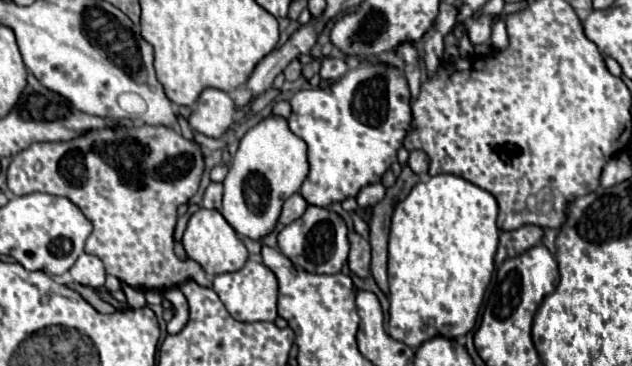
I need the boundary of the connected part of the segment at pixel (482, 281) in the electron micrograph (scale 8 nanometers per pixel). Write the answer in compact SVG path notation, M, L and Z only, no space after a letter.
M441 173L441 175L435 175L427 181L419 181L411 193L395 207L395 213L393 213L393 221L391 221L391 235L389 235L389 323L387 323L387 333L395 339L395 341L401 341L413 349L417 349L421 343L425 343L427 339L433 339L433 337L447 337L447 339L457 339L459 335L465 335L467 331L471 331L475 327L475 321L477 321L477 315L479 315L479 307L481 307L481 301L483 301L483 293L489 285L489 279L491 279L491 273L495 269L495 251L497 251L497 241L499 241L499 229L495 225L497 221L497 201L491 193L487 193L485 189L465 181L463 177L457 177L457 175L449 175L449 173Z

